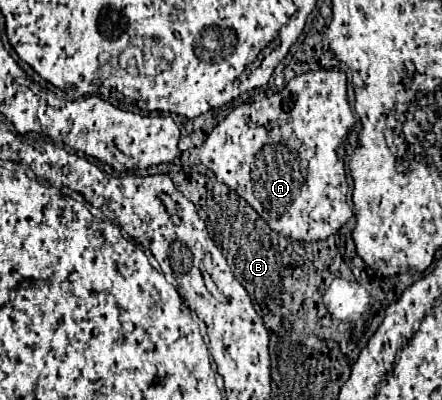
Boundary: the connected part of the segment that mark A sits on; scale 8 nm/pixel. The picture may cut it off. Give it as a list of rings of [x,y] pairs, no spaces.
[[[319,68],[317,72],[305,72],[301,76],[291,78],[283,90],[259,100],[259,102],[251,102],[251,104],[241,104],[237,106],[227,118],[223,118],[207,136],[207,140],[201,146],[201,162],[215,172],[217,180],[227,184],[231,190],[235,190],[241,198],[245,198],[245,202],[269,224],[269,228],[273,232],[279,232],[291,240],[299,240],[299,242],[317,242],[317,240],[325,240],[331,234],[335,234],[351,216],[351,208],[347,204],[347,178],[345,178],[345,168],[343,168],[343,158],[345,158],[345,142],[347,136],[353,132],[355,128],[355,116],[349,108],[349,100],[347,100],[347,76],[345,72],[337,70],[337,68]]]

